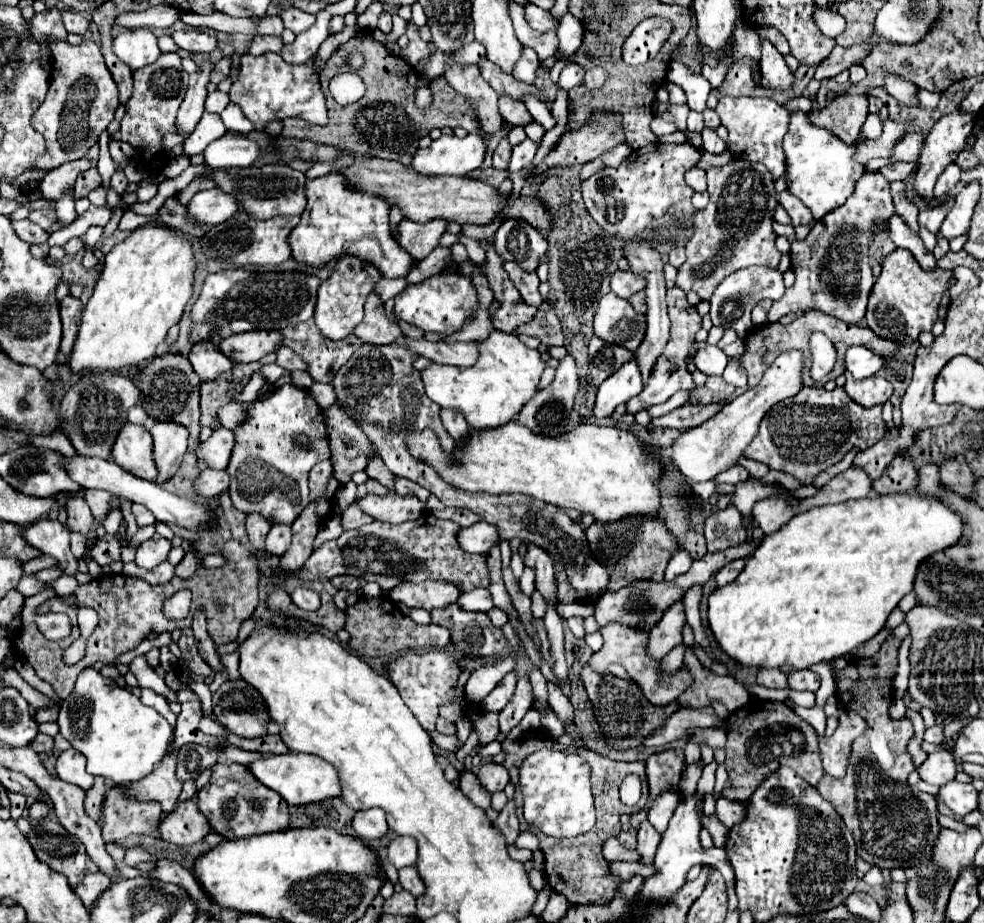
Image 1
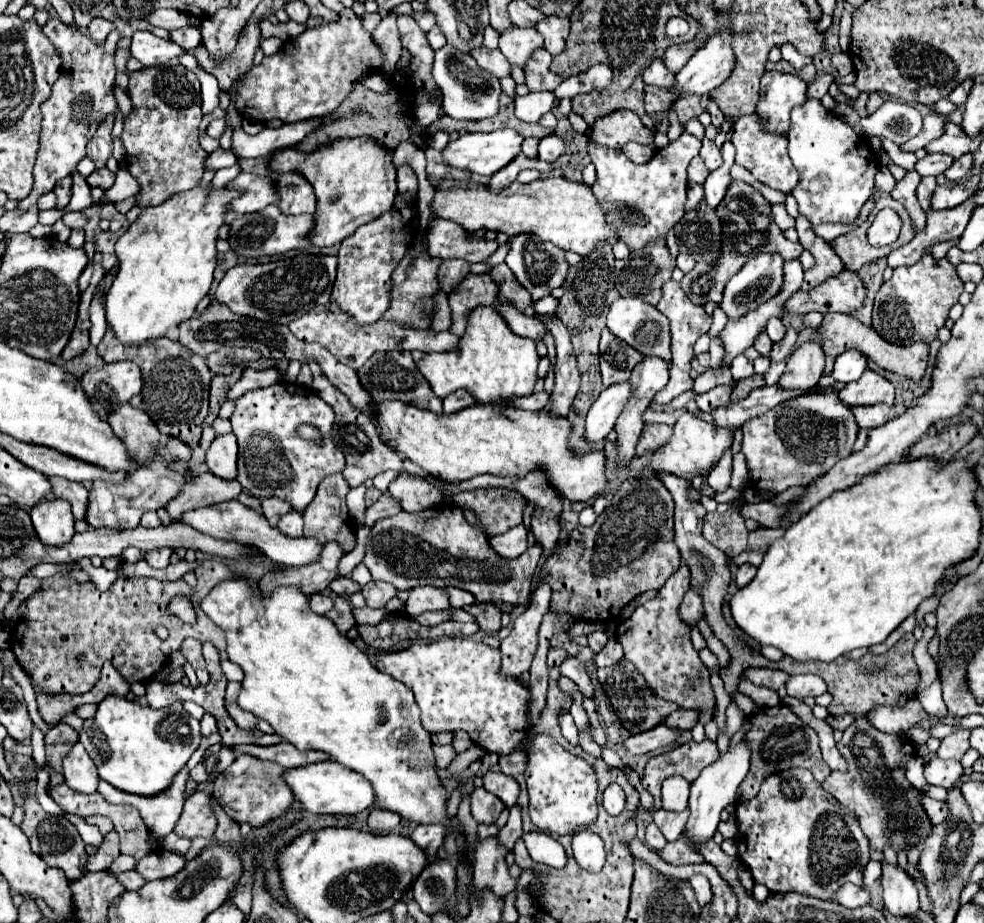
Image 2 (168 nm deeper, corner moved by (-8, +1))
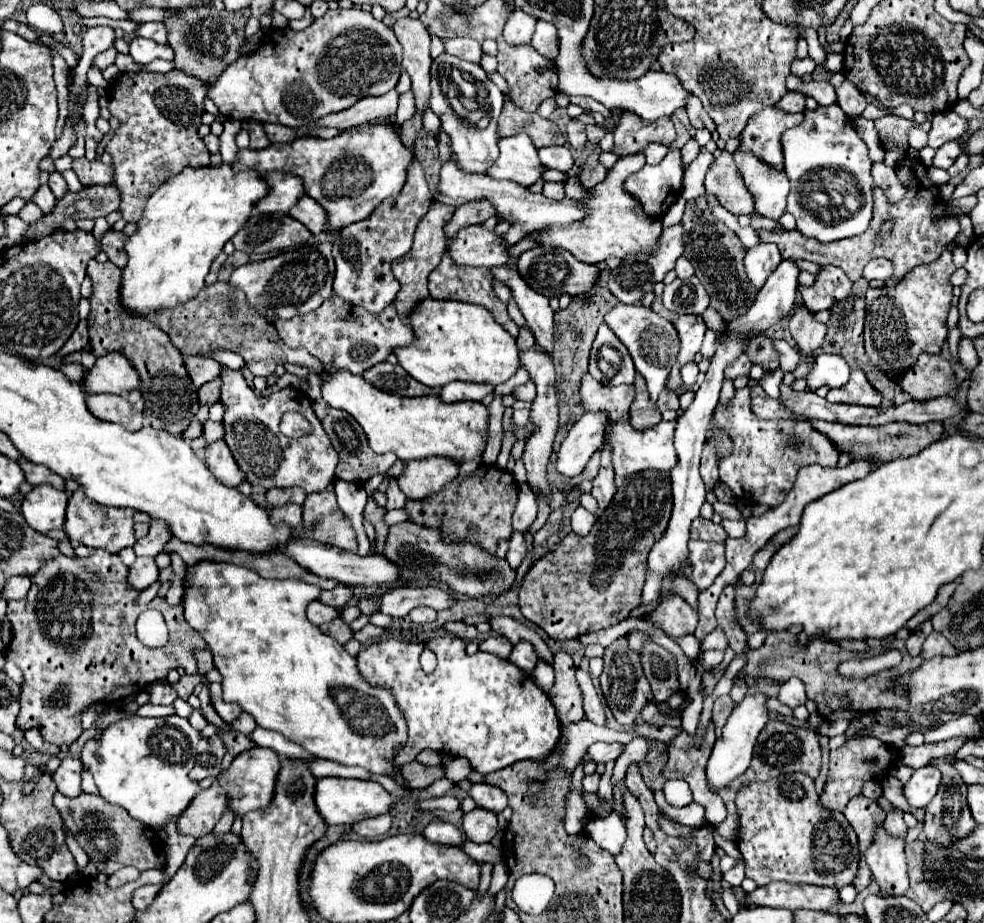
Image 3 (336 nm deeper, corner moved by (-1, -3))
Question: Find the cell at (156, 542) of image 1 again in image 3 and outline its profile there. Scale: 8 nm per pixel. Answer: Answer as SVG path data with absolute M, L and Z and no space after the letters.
M138 557L134 561L134 565L130 567L128 581L130 581L130 585L134 589L142 591L142 589L150 587L158 579L158 573L160 573L160 569L156 567L156 563L154 563L152 557Z

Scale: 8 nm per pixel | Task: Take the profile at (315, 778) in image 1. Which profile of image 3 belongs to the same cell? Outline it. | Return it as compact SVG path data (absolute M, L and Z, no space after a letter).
M324 777L316 781L314 787L314 803L318 813L328 825L344 825L356 823L366 817L376 817L388 813L394 799L392 795L376 781L360 781L360 779L342 779L342 777Z

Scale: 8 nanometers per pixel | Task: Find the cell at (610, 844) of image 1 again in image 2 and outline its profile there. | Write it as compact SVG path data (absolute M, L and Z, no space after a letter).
M683 839L675 843L667 843L661 851L661 857L671 865L689 865L689 863L703 863L703 855L699 855L695 849L689 849Z

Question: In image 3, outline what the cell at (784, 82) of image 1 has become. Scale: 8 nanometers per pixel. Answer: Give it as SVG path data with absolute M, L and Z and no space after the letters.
M766 107L760 113L748 119L748 125L742 133L742 149L754 153L756 157L764 159L774 167L782 167L782 145L780 135L798 123L802 123L804 115L798 113L784 113L782 109Z

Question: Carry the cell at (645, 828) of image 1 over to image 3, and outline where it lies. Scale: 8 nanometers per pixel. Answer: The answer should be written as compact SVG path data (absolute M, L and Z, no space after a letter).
M654 787L654 797L656 797L656 803L658 803L658 809L664 817L680 823L680 825L688 825L688 827L700 827L702 821L704 821L704 807L698 805L698 803L690 803L686 807L672 807L664 801L664 795L662 795L662 789L660 787Z

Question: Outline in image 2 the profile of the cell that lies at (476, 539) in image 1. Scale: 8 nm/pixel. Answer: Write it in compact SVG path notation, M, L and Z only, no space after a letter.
M521 523L513 529L509 529L507 533L503 535L497 535L497 537L491 537L489 539L491 547L501 555L501 557L507 557L507 559L515 559L519 557L521 553L527 551L527 527Z

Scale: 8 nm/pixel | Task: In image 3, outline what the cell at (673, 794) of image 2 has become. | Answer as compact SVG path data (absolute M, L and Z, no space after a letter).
M668 779L664 783L664 795L666 795L666 801L672 805L672 807L684 807L688 803L692 803L692 793L688 789L688 783L686 781L680 781L680 779Z

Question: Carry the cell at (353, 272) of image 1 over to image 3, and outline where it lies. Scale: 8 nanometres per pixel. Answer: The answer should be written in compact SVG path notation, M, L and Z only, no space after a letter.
M414 157L408 167L406 185L396 199L384 201L368 219L352 223L338 231L332 249L336 261L334 293L352 305L364 307L368 313L380 313L382 309L386 309L400 289L398 281L390 271L390 265L412 247L416 223L420 221L420 217L424 217L430 203L432 193L428 189L424 167L418 157Z

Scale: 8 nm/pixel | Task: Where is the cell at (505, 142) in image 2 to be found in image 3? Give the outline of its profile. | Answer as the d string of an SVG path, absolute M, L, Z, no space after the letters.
M520 133L514 137L502 137L498 139L498 147L500 157L494 161L492 169L488 169L488 177L510 179L526 187L540 179L542 163L528 135Z

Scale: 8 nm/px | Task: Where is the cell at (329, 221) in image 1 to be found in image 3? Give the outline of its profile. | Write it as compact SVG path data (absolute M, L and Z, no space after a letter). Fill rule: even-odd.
M356 125L334 139L304 137L290 143L272 143L266 149L240 149L236 171L256 171L264 175L268 195L254 209L262 213L286 213L306 193L316 199L328 213L326 233L336 233L342 227L370 217L370 213L388 197L396 197L406 181L406 169L414 153L408 151L394 125ZM272 171L272 173L270 173ZM286 171L286 173L280 173ZM294 173L294 175L290 175ZM302 181L304 185L302 185Z

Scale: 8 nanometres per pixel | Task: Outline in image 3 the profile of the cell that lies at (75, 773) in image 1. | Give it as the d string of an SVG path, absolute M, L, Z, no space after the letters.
M64 757L60 767L52 775L52 779L58 785L58 791L66 797L78 797L82 793L80 777L82 777L82 763L76 757Z

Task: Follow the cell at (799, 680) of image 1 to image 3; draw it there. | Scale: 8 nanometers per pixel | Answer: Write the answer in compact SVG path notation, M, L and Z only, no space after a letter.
M790 677L788 681L784 681L780 685L780 695L778 699L788 705L788 707L798 707L798 705L804 705L806 703L806 689L804 689L804 683L796 677Z

